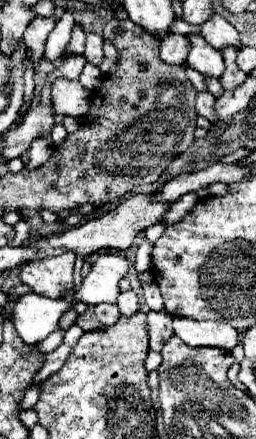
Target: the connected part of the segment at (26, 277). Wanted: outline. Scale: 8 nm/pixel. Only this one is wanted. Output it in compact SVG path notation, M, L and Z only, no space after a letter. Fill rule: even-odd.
M64 253L58 257L46 257L26 263L18 275L20 283L28 285L38 295L60 299L62 295L74 291L74 261L74 253Z

